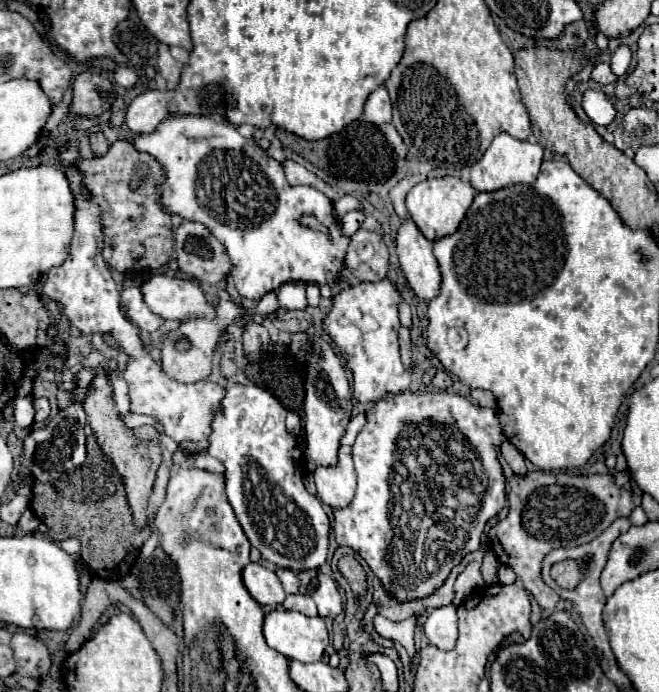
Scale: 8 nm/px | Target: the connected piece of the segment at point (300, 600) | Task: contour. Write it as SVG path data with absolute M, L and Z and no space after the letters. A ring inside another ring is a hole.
M288 595L286 601L284 601L284 609L298 611L298 613L304 613L308 617L318 615L316 613L316 603L312 601L312 597L304 597L304 595Z

